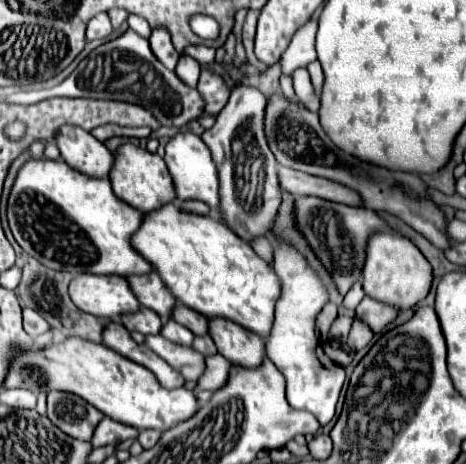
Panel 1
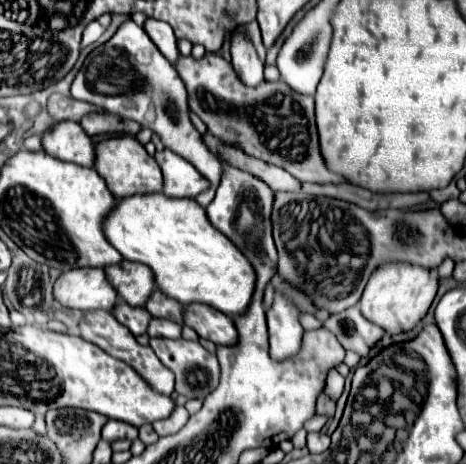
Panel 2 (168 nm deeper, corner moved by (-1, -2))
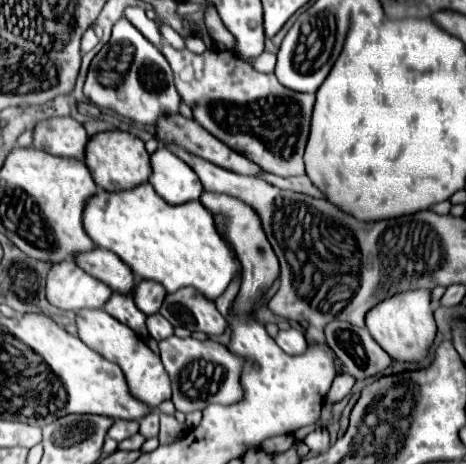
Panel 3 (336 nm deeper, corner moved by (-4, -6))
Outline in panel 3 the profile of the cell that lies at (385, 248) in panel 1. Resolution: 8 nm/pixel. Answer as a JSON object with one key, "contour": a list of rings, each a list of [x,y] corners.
{"contour":[[[406,291],[386,299],[366,315],[366,327],[376,343],[396,361],[422,361],[436,339],[436,323],[430,309],[430,291]]]}

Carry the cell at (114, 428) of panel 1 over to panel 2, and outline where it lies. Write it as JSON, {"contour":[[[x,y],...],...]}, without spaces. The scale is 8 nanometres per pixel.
{"contour":[[[109,419],[109,421],[105,423],[103,431],[101,431],[101,437],[103,437],[103,441],[107,441],[107,443],[113,443],[113,441],[117,441],[117,439],[129,439],[129,441],[133,441],[133,439],[137,439],[137,435],[139,435],[137,427],[131,427],[129,423],[113,421],[113,419]]]}

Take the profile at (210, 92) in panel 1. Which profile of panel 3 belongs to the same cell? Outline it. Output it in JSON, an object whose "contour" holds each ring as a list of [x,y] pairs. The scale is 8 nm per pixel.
{"contour":[[[172,45],[160,47],[162,55],[168,59],[176,89],[180,87],[182,101],[192,109],[194,119],[208,129],[216,139],[226,143],[236,153],[248,157],[258,167],[262,167],[268,173],[276,173],[280,177],[292,177],[292,175],[304,175],[304,147],[310,133],[310,117],[314,109],[314,93],[296,93],[292,89],[286,89],[278,83],[276,75],[266,75],[254,71],[246,61],[242,61],[232,51],[214,51],[206,49],[202,55],[196,55],[188,49],[174,49]]]}

